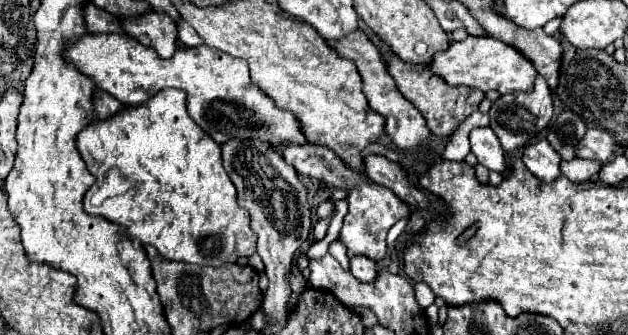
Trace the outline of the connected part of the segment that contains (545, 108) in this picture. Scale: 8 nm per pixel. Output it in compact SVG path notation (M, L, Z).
M538 76L534 80L532 92L504 94L496 102L492 102L492 108L490 108L488 114L490 114L490 128L498 136L502 148L506 152L512 152L512 150L522 148L528 142L532 142L548 126L548 122L552 118L552 112L554 112L554 108L552 108L552 92L546 86L546 80L542 76Z

